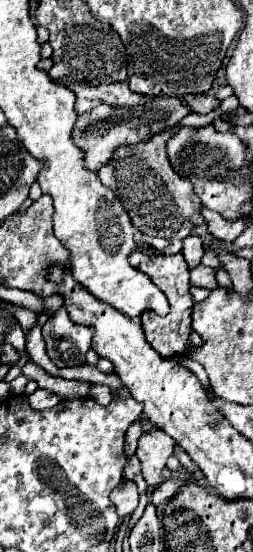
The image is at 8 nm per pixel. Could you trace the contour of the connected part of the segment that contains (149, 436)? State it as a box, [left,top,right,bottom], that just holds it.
[137,425,175,487]

